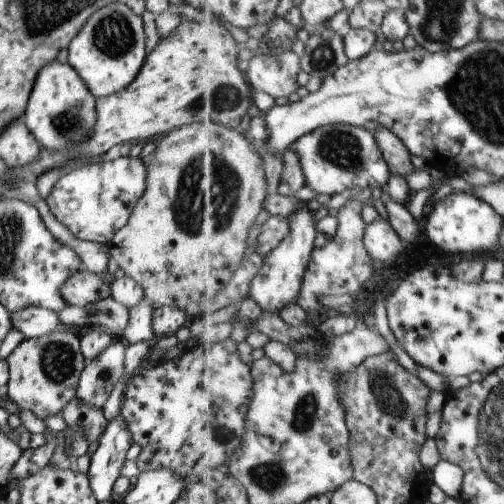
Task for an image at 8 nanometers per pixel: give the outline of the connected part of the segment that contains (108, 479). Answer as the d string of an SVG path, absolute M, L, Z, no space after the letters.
M118 414L107 422L107 427L99 438L98 448L90 458L87 472L92 494L99 503L110 500L114 482L120 476L130 446L131 432L124 418Z

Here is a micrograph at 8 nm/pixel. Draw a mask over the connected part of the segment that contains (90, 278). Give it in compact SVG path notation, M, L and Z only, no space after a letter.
M81 270L62 287L62 298L73 307L94 304L111 297L111 283L104 282L97 274Z

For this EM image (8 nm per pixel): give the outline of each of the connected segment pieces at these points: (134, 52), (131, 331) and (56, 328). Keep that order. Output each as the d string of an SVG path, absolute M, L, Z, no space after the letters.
M126 3L109 4L88 18L84 28L68 46L68 62L82 78L95 98L122 92L128 88L146 60L145 28L140 15L136 15Z
M143 298L142 302L138 302L132 310L129 310L129 321L122 332L121 340L127 345L143 341L154 344L156 341L156 336L152 330L154 310L154 305L146 298Z
M30 306L30 308L18 310L14 314L10 313L10 318L12 318L13 328L22 332L26 339L70 330L79 333L70 326L64 326L60 322L57 312L39 306Z

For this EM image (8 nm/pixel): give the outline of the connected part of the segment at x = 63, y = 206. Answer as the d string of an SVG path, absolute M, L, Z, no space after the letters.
M121 156L113 161L96 161L67 170L54 186L46 202L52 216L66 226L74 238L107 245L128 222L146 186L146 163L139 157Z

